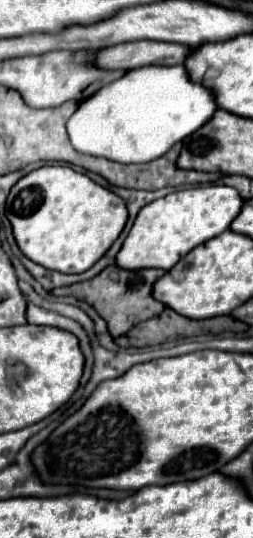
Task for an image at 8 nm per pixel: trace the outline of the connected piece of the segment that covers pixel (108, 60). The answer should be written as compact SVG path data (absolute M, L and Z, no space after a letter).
M131 41L105 47L97 53L95 63L103 69L135 69L143 65L185 65L191 47L163 41Z

